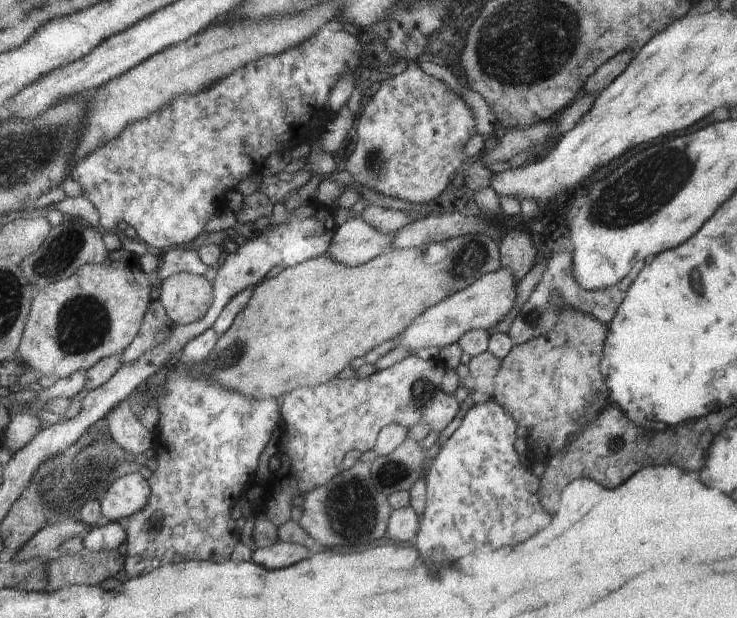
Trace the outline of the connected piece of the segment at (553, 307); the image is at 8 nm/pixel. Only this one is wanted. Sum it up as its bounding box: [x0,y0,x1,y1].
[508,249,630,345]

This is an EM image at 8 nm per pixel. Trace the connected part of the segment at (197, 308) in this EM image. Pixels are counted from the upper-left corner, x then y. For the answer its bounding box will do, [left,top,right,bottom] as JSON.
[160,273,213,325]

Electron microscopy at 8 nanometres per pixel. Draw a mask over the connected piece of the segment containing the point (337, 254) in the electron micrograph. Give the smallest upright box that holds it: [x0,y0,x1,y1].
[328,217,394,266]

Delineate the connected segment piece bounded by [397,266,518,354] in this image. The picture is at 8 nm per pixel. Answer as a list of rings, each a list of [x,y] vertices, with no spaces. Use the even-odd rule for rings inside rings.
[[[498,268],[496,272],[490,272],[475,280],[468,288],[453,293],[436,304],[428,308],[424,314],[418,316],[412,324],[398,337],[397,346],[406,346],[416,352],[423,354],[424,351],[446,345],[457,343],[461,336],[472,329],[488,330],[495,326],[512,311],[517,298],[518,280],[514,280],[514,274],[510,268]]]

